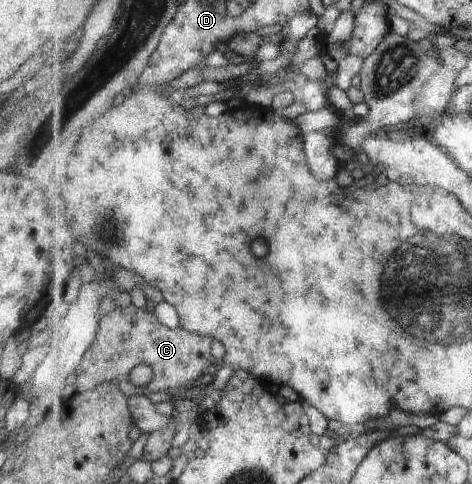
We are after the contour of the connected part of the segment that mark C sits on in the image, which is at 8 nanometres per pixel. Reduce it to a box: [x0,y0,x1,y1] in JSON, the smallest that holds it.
[63,304,219,398]

